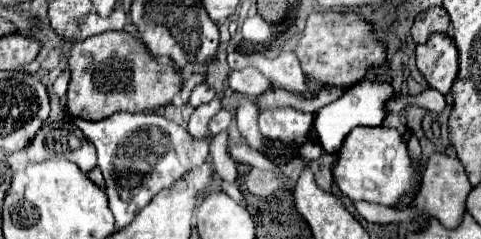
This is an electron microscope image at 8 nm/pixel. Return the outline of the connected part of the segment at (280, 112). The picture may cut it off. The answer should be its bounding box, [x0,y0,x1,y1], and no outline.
[257,106,315,144]

